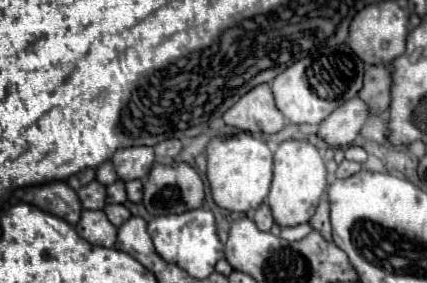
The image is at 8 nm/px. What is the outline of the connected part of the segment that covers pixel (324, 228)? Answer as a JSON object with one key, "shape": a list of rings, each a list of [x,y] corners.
{"shape":[[[321,198],[317,212],[311,216],[309,224],[311,224],[313,230],[317,230],[321,236],[325,236],[325,240],[331,240],[331,222],[329,222],[329,202],[327,202],[327,198]]]}

